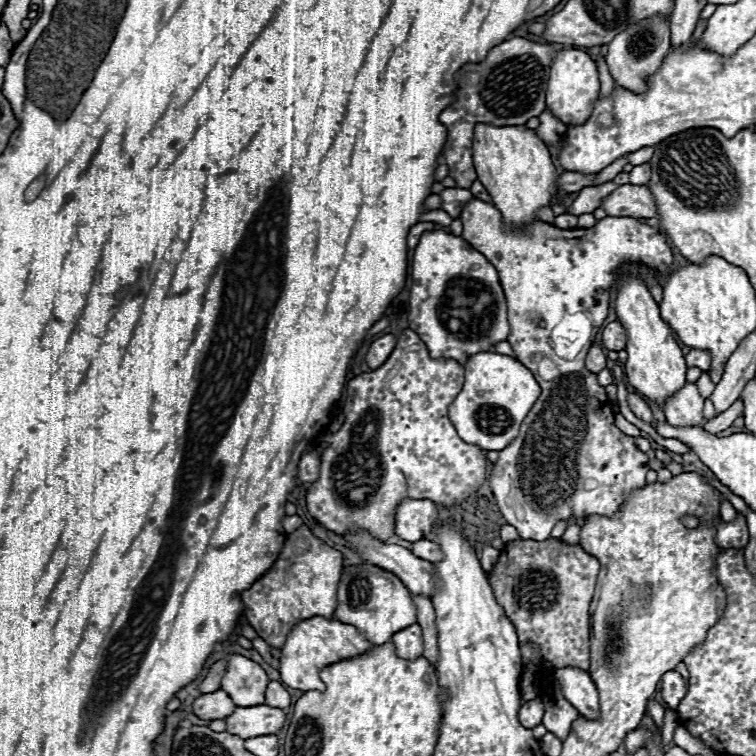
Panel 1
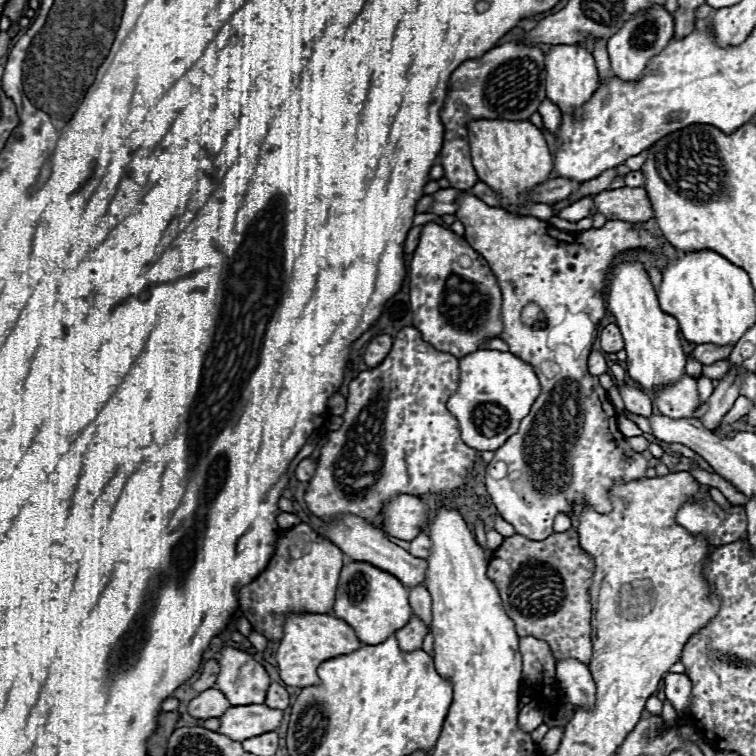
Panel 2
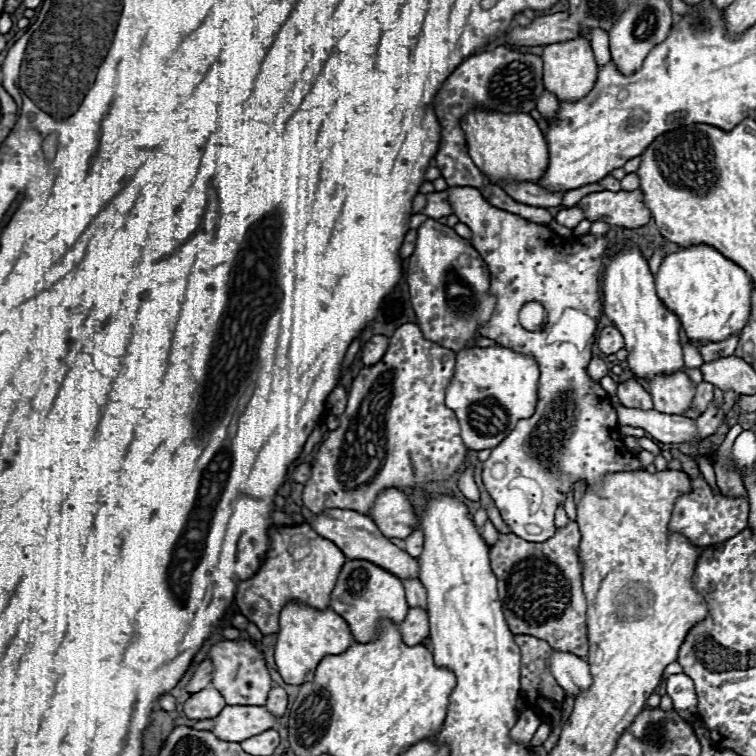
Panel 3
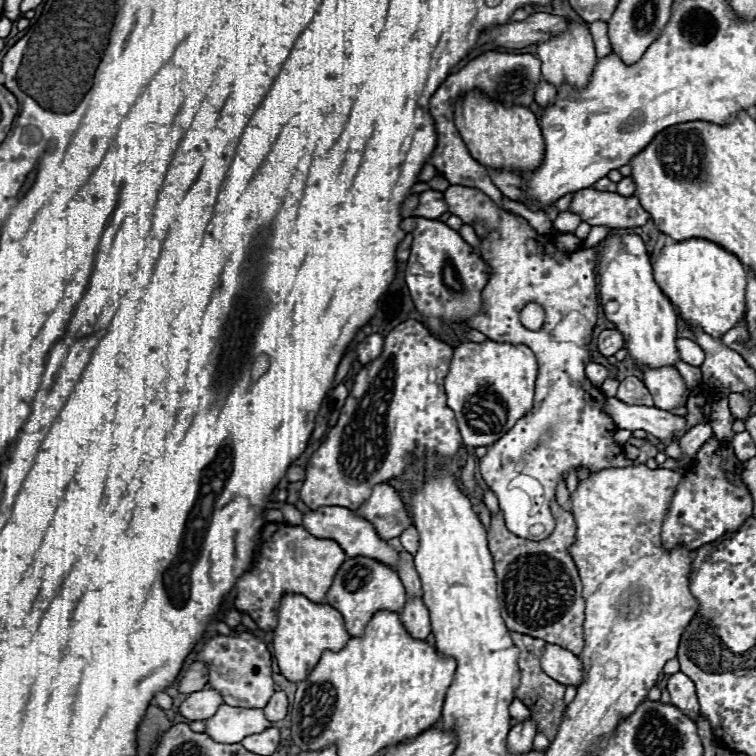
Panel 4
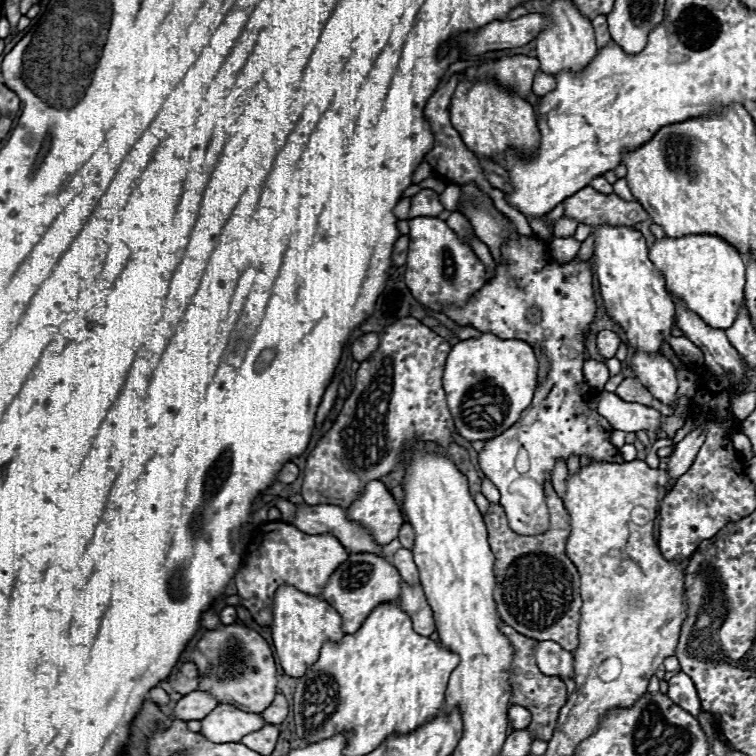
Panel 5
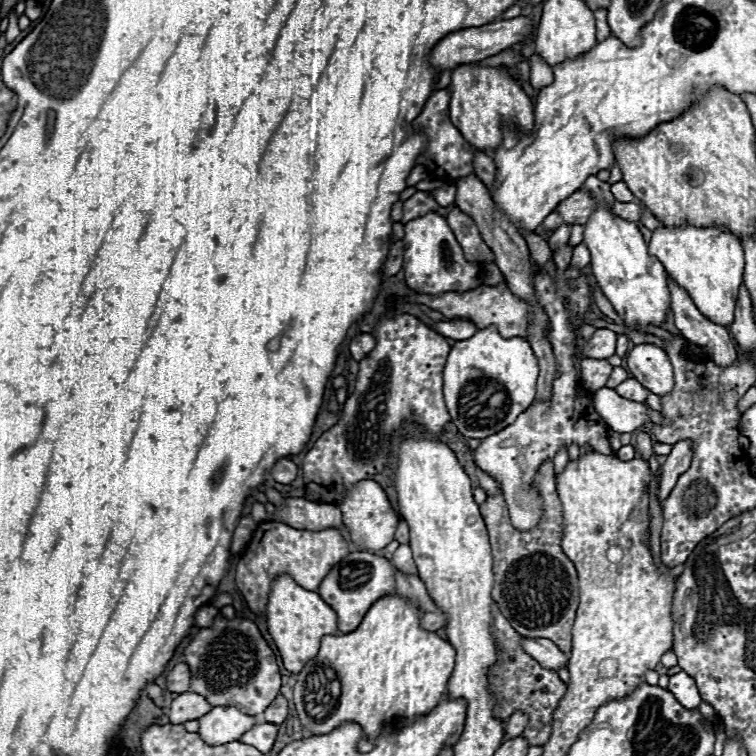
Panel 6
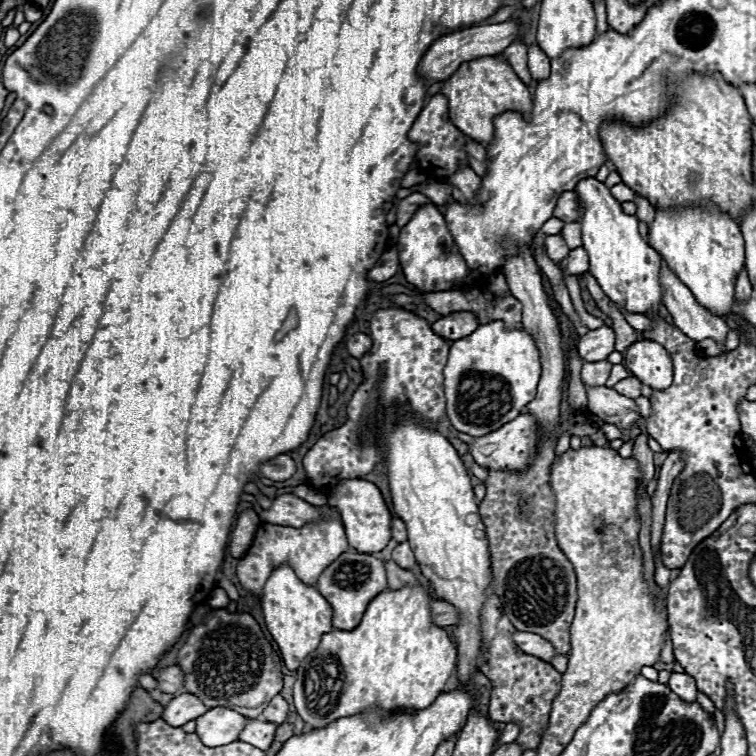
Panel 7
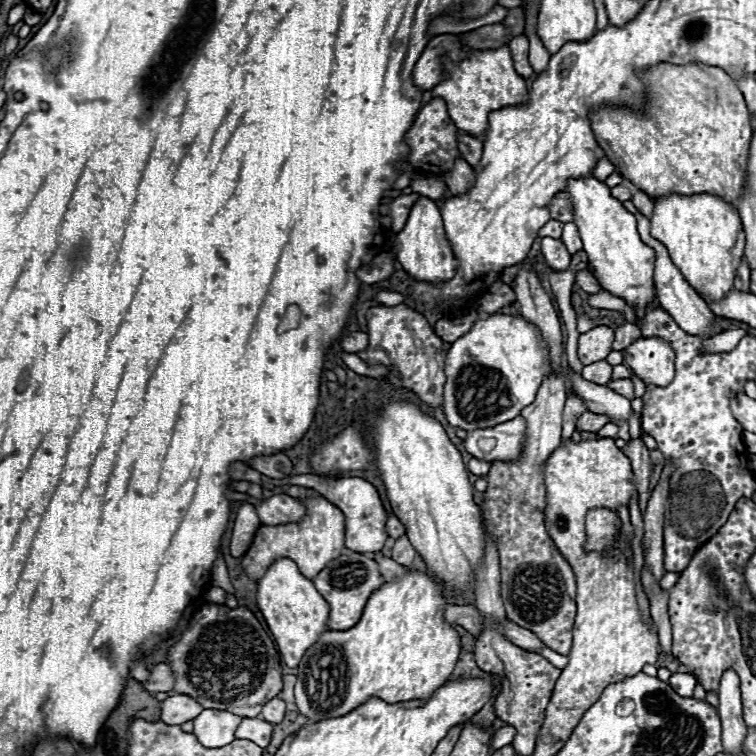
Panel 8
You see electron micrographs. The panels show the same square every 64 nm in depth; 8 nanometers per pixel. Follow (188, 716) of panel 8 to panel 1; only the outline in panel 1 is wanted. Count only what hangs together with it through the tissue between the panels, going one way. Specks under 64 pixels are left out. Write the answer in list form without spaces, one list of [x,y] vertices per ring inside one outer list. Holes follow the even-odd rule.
[[[222,690],[202,694],[192,704],[192,712],[196,716],[200,716],[202,720],[222,720],[222,718],[230,716],[230,712],[234,712],[234,708],[236,708],[236,704]]]

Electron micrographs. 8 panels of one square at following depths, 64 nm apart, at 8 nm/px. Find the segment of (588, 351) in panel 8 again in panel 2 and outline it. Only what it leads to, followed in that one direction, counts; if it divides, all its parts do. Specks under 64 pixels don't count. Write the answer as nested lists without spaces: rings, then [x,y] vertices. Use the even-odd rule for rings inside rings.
[[[608,324],[602,332],[600,332],[600,344],[604,352],[618,352],[624,348],[624,340],[620,334],[620,328],[616,324]]]

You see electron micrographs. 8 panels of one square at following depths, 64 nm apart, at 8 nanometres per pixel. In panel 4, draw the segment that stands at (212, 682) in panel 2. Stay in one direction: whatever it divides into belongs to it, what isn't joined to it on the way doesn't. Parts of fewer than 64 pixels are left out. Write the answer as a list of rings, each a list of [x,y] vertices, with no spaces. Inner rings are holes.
[[[194,662],[188,672],[184,674],[184,678],[180,680],[180,692],[190,694],[190,692],[198,692],[198,688],[204,688],[208,684],[208,668],[202,662]]]

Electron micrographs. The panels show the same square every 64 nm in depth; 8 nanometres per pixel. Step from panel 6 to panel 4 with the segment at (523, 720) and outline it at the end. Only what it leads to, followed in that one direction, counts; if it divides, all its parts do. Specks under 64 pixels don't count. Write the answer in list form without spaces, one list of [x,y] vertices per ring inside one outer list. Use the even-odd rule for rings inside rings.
[[[514,700],[512,706],[510,706],[510,714],[512,714],[512,718],[516,722],[522,722],[522,720],[526,720],[530,716],[530,710],[520,700]]]

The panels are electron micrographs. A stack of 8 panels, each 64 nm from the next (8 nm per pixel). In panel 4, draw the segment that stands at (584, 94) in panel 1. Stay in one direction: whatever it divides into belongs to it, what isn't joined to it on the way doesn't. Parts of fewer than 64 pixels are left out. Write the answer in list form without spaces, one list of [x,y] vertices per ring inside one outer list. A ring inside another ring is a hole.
[[[570,22],[564,34],[548,42],[540,42],[538,58],[542,60],[542,78],[554,84],[556,88],[560,88],[562,84],[574,84],[574,88],[586,88],[586,80],[590,80],[590,72],[594,72],[594,64],[598,62],[590,30],[582,22]]]

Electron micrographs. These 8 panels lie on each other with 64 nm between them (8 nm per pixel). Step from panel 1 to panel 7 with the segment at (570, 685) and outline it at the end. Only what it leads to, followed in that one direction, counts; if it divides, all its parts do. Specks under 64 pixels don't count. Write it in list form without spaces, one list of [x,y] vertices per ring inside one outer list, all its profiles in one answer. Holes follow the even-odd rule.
[[[516,632],[514,642],[522,652],[526,652],[530,656],[538,656],[546,662],[552,662],[552,658],[558,654],[556,648],[548,640],[544,640],[538,634],[532,634],[532,632]]]

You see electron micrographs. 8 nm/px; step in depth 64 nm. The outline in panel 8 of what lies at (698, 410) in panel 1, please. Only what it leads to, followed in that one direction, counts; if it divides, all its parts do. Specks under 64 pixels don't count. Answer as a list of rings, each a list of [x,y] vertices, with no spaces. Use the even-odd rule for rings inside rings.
[[[640,338],[624,352],[624,364],[646,384],[666,386],[674,378],[674,350],[666,340]]]

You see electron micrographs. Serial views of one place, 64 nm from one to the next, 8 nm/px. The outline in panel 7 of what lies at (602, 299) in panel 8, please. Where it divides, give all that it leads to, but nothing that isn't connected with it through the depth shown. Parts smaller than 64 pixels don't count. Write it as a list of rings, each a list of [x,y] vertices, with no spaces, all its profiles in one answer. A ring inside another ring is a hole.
[[[612,302],[612,305],[618,308],[620,312],[625,317],[626,321],[637,331],[644,332],[652,327],[652,321],[650,318],[648,318],[645,315],[642,314],[630,314],[629,312],[626,312],[624,308],[621,306],[618,306],[618,304]]]

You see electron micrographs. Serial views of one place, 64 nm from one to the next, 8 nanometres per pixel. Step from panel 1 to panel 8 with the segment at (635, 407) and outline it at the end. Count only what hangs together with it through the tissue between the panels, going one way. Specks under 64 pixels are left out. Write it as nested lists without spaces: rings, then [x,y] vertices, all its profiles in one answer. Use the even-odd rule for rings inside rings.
[[[624,378],[624,380],[614,380],[614,382],[608,382],[608,388],[618,392],[620,396],[626,396],[628,400],[634,398],[634,384],[630,378]]]

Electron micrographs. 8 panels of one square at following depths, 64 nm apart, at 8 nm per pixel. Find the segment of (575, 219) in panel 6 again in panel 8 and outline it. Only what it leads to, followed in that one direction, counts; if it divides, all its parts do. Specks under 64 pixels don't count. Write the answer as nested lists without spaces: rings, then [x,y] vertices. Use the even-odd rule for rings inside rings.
[[[558,192],[550,202],[550,216],[560,222],[572,222],[572,204],[568,192]]]

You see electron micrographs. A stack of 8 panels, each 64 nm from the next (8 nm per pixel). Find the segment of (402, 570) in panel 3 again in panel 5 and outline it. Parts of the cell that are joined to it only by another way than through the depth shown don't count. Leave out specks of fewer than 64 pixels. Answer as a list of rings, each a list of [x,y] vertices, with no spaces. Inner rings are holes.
[[[318,504],[318,506],[296,506],[296,518],[292,522],[306,534],[332,534],[350,554],[382,554],[382,546],[374,542],[370,532],[358,522],[348,520],[340,506]]]

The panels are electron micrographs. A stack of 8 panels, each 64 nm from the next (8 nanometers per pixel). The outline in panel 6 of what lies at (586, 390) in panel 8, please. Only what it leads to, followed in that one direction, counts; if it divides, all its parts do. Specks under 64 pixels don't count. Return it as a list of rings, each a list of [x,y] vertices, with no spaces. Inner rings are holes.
[[[612,388],[596,390],[592,394],[592,400],[594,400],[594,410],[606,420],[608,428],[616,432],[634,432],[652,422],[646,404],[626,400],[618,396],[616,390]]]

